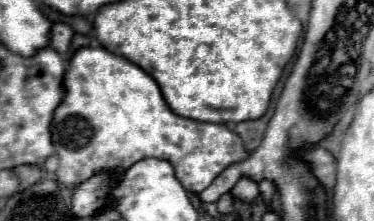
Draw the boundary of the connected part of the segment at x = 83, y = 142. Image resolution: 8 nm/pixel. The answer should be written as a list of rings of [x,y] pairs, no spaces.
[[[83,46],[71,56],[63,76],[63,86],[65,98],[53,112],[51,138],[59,156],[57,178],[67,188],[73,188],[77,182],[93,176],[93,172],[97,170],[129,168],[137,160],[153,156],[175,164],[175,174],[187,188],[187,192],[201,192],[221,174],[221,170],[235,164],[237,160],[247,158],[243,140],[235,132],[227,130],[221,124],[189,120],[173,114],[171,108],[165,104],[157,82],[147,72],[143,72],[127,58],[111,54],[101,46],[99,48]]]

